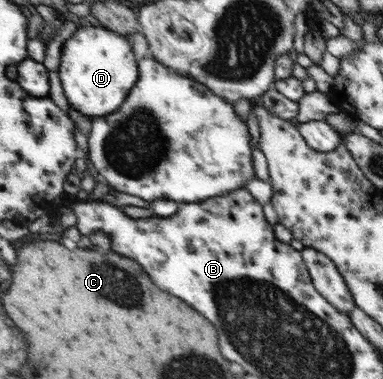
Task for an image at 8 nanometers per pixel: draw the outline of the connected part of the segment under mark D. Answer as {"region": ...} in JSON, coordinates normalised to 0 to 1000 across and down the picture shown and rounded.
{"region":[[[272,69],[204,71],[164,113],[149,190],[178,272],[238,311],[313,293],[337,245],[366,214],[363,161],[352,161],[342,103]]]}

